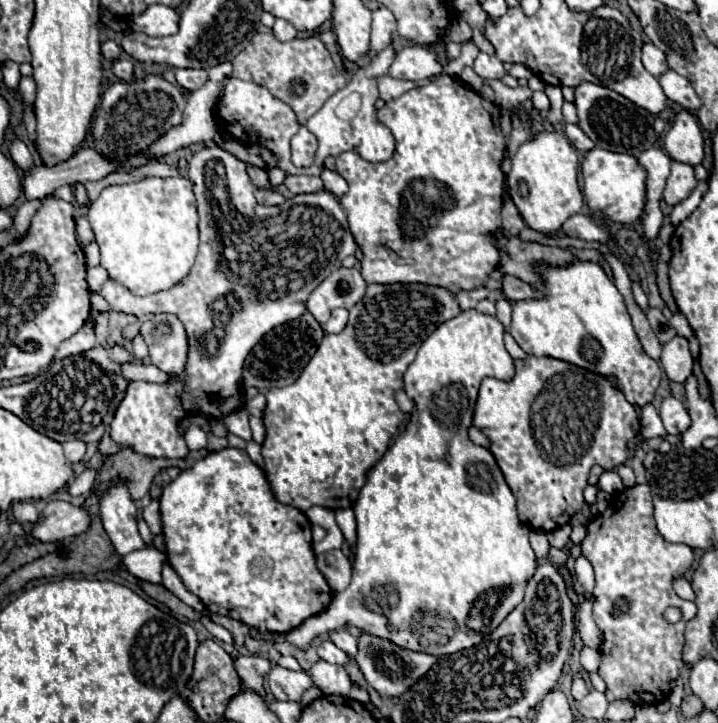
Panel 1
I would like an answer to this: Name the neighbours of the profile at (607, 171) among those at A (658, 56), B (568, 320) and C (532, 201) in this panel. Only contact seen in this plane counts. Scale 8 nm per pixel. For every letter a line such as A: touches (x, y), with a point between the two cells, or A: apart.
A: apart
B: apart
C: touches (581, 183)

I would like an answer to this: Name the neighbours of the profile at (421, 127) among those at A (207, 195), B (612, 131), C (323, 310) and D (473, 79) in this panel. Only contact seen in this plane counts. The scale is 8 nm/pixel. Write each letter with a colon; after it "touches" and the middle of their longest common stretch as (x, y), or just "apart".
A: touches (347, 221)
B: apart
C: touches (362, 277)
D: touches (466, 85)

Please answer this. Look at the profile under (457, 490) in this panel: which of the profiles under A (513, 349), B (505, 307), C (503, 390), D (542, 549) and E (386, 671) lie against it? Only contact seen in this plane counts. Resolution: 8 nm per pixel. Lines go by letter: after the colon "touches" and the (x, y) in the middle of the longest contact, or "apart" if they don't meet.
A: touches (505, 347)
B: touches (501, 322)
C: touches (508, 486)
D: touches (531, 546)
E: touches (399, 645)

